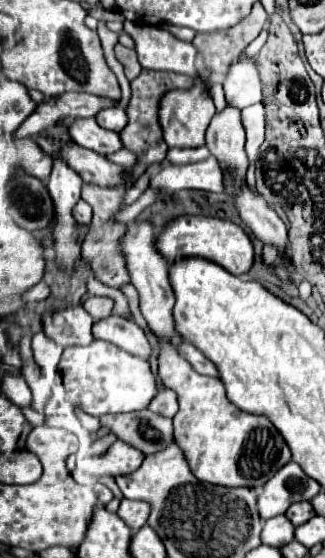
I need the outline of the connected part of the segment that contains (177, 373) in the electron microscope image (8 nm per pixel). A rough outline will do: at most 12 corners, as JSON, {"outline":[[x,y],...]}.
{"outline":[[157,336],[157,374],[179,396],[191,472],[261,488],[291,460],[267,416],[233,406]]}

